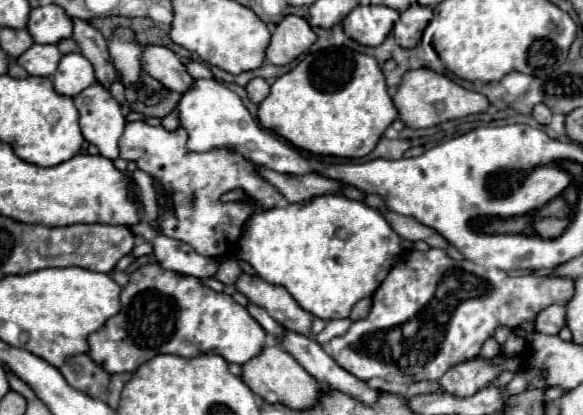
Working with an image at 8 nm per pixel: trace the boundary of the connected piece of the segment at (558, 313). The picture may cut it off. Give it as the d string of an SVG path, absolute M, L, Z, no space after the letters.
M552 303L544 307L538 317L536 317L536 331L548 333L548 335L558 335L558 331L566 325L564 321L564 305L562 303Z

